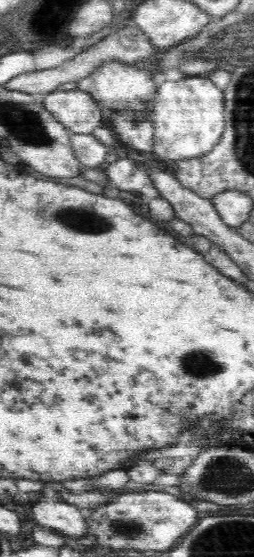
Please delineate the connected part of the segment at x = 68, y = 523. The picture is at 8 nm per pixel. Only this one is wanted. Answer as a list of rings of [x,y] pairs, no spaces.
[[[53,488],[32,502],[32,516],[37,526],[52,528],[68,538],[81,538],[89,530],[80,510],[80,507],[55,496]]]

